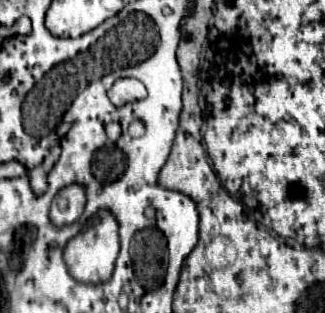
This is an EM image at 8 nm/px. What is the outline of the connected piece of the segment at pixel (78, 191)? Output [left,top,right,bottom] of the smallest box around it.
[49,186,85,228]

